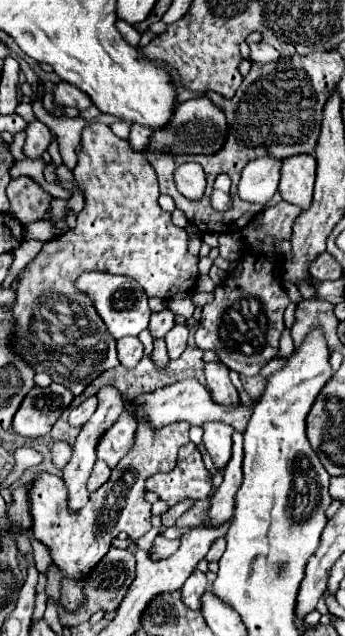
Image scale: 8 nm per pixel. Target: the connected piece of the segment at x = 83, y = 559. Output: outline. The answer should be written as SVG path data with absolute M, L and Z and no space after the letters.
M142 418L138 422L130 452L116 464L116 468L112 468L114 484L106 482L96 492L92 492L88 504L76 514L70 514L66 510L66 486L56 474L38 472L34 476L28 490L32 532L40 542L44 542L50 548L54 564L64 574L62 604L68 610L74 610L82 604L84 596L80 580L98 564L98 560L102 560L102 556L108 552L112 538L116 538L120 532L126 532L132 540L136 540L152 528L150 526L152 504L144 500L146 494L144 484L152 474L170 472L176 466L178 448L190 442L188 430L190 424L186 422L174 422L168 424L166 428L152 428L150 422Z

